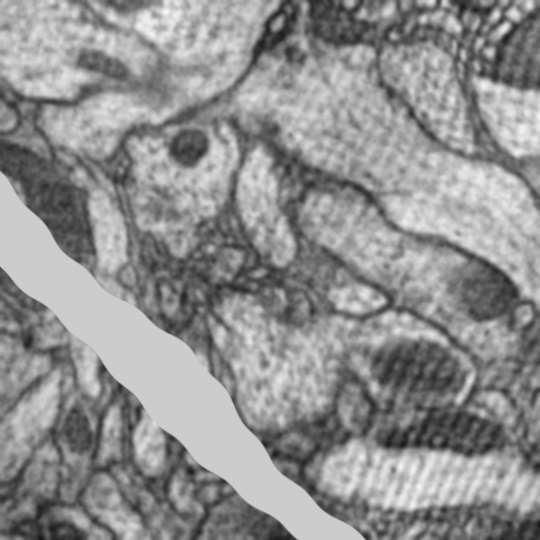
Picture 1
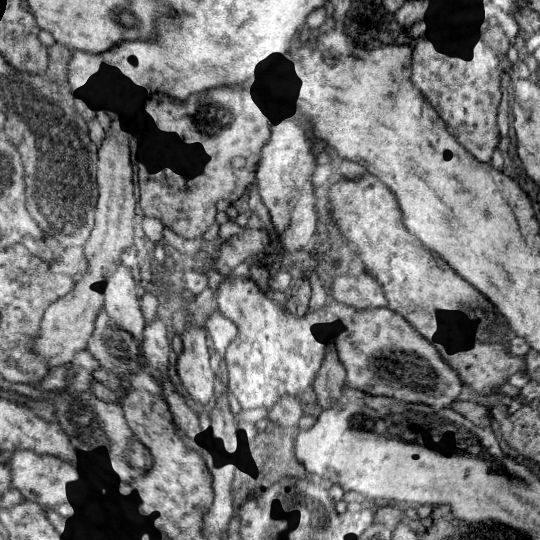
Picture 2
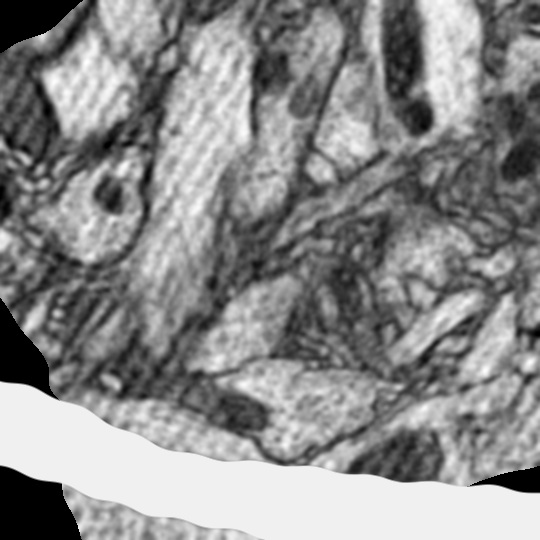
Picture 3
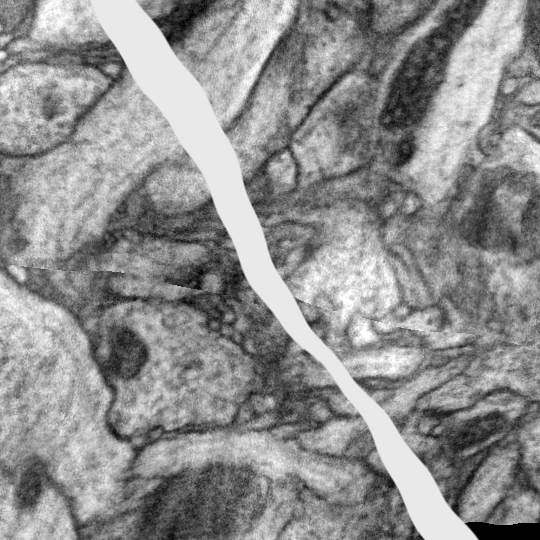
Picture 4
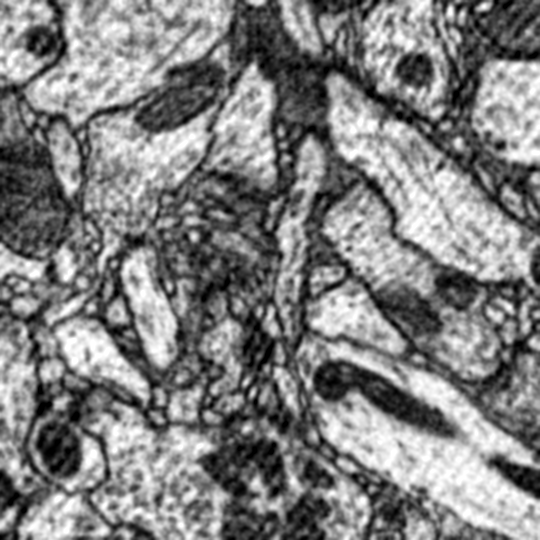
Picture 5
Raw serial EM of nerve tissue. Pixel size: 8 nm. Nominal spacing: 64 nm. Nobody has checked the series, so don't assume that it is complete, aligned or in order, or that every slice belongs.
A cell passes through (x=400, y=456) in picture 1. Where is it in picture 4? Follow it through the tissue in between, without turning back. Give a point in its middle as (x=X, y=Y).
(x=439, y=95)

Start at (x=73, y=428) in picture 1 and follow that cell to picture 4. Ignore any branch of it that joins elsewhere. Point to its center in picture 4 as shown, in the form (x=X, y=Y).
(x=361, y=448)

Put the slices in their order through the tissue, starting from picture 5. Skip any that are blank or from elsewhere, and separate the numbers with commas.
5, 3, 4, 2, 1

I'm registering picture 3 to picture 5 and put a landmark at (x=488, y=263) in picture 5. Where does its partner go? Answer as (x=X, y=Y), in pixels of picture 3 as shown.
(x=230, y=57)

